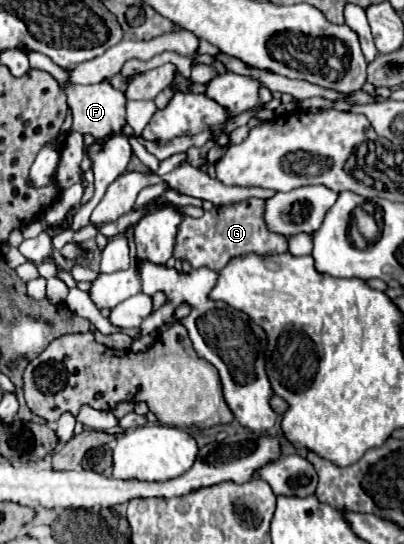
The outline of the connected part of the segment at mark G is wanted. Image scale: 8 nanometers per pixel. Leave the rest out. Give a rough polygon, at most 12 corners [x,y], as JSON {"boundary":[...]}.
{"boundary":[[260,198],[186,216],[174,256],[222,270],[274,256],[288,242],[264,230]]}

